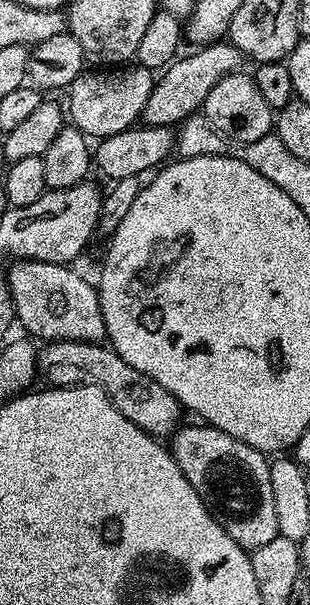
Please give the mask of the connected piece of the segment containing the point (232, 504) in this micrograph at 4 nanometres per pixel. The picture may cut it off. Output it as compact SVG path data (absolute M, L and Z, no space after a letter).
M210 425L199 427L180 426L170 436L169 450L177 461L181 473L197 489L201 501L211 510L211 516L250 553L261 549L268 541L277 537L277 513L273 510L273 484L269 482L271 464L262 451L229 437L221 429Z

